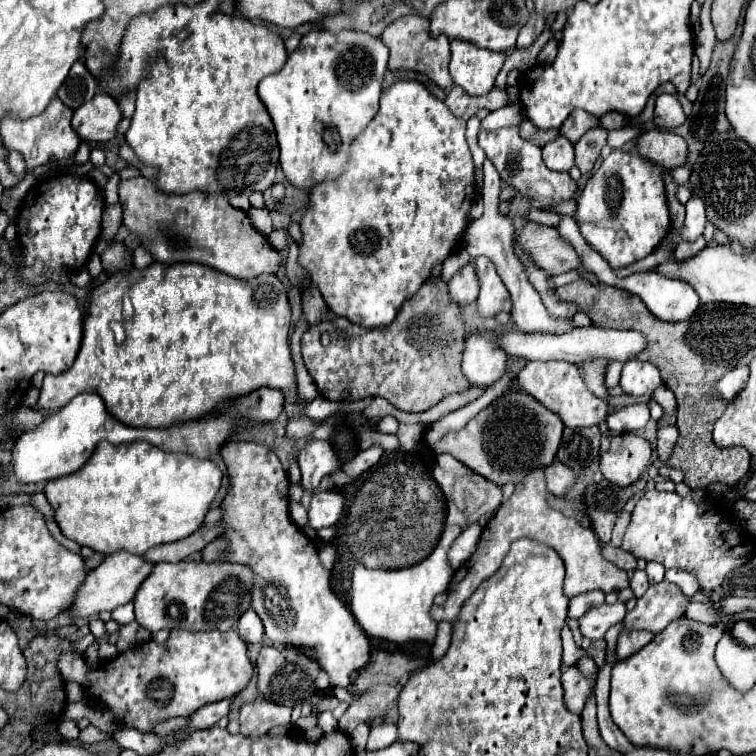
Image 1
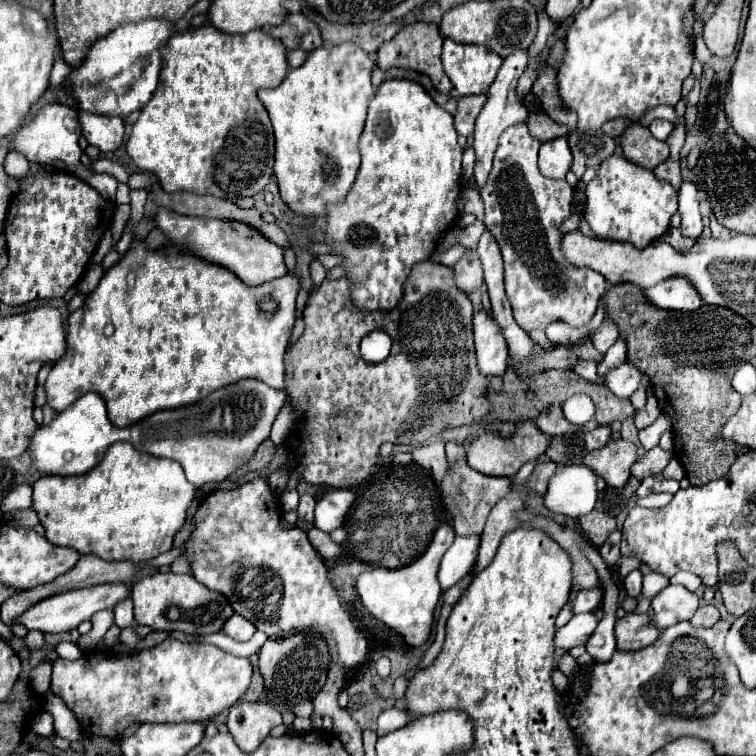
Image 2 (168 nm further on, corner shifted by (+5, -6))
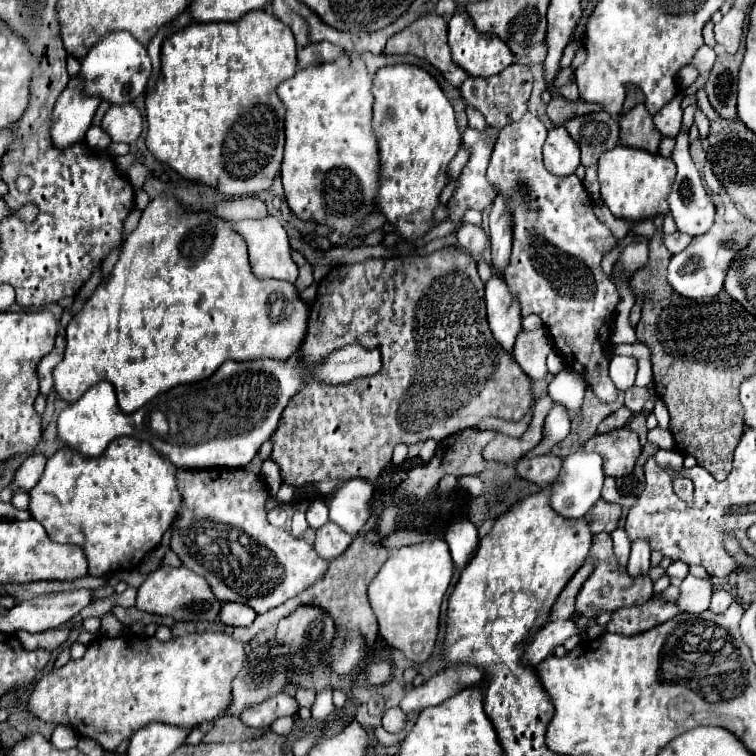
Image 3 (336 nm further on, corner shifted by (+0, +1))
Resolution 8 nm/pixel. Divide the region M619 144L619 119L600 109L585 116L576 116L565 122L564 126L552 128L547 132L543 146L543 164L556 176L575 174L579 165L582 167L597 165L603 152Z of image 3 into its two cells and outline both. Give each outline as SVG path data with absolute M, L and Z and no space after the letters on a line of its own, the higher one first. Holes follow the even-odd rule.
M603 109L576 116L563 127L580 149L582 167L597 165L603 152L619 144L619 119Z
M555 127L547 132L543 164L556 176L575 174L576 168L581 165L580 149L564 127Z

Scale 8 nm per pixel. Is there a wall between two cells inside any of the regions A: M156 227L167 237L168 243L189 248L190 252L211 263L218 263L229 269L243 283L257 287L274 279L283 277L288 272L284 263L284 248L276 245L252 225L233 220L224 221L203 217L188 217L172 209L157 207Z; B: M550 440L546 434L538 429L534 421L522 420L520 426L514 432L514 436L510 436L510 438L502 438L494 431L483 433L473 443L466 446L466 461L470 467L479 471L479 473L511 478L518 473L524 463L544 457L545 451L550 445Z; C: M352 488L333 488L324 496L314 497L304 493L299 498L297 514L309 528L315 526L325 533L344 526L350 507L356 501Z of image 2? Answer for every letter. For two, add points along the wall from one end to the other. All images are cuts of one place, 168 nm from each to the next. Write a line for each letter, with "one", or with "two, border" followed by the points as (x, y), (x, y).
A: one
B: one
C: two, border (317, 497), (313, 510), (314, 525)

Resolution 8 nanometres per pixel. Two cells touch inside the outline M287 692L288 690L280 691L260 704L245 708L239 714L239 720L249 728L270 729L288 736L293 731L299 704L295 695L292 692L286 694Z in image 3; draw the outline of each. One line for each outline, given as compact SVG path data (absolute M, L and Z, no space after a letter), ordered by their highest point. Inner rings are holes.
M288 690L280 691L275 696L266 698L260 704L245 708L239 714L239 720L249 728L269 729L277 718L282 716L296 717L299 711L298 701L292 692L286 694L287 692Z
M282 716L277 718L273 724L269 727L272 732L278 733L280 735L289 735L293 731L293 725L295 724L296 717L292 716Z

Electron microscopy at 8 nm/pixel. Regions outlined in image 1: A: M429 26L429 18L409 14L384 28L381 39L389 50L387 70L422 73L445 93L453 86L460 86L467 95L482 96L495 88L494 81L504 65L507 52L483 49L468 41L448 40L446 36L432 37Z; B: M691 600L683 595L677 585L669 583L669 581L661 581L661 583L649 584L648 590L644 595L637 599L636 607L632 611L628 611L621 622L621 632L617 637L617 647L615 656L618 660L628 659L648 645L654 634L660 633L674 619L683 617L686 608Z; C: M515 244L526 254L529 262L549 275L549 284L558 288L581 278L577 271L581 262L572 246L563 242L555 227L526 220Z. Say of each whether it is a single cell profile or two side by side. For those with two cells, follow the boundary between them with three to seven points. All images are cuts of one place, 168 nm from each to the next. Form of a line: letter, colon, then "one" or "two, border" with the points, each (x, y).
A: two, border (451, 40), (449, 43), (448, 72), (455, 85)
B: two, border (621, 631), (634, 629), (649, 630), (653, 634)
C: two, border (576, 270), (572, 269), (549, 276)

